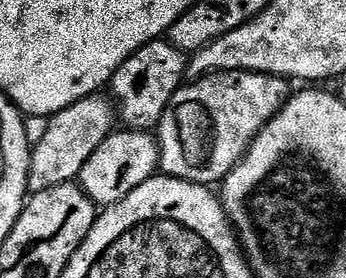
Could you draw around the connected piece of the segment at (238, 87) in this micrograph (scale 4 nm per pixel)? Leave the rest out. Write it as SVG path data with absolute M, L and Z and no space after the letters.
M248 70L209 72L199 79L202 80L188 91L196 104L188 103L184 109L188 113L196 112L192 123L194 128L212 127L214 141L208 157L213 173L224 177L243 159L245 146L256 138L286 103L290 85L279 76Z

